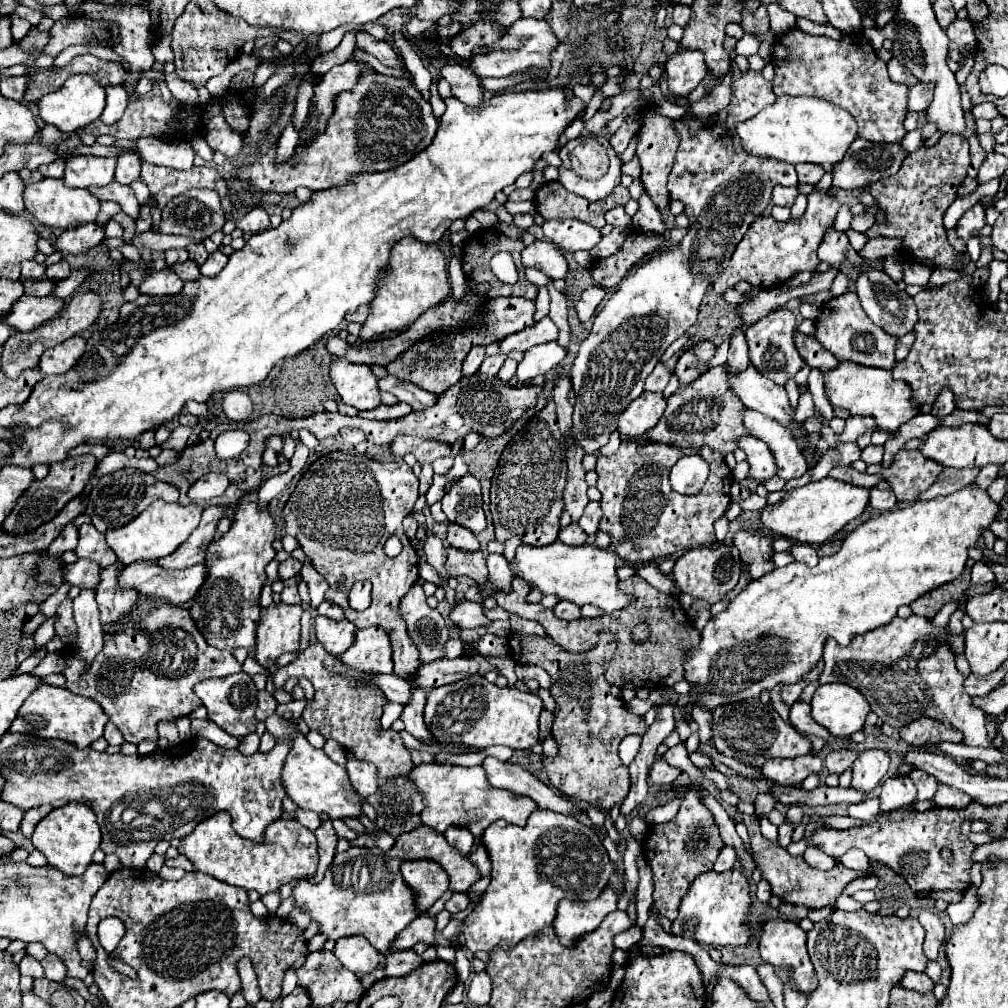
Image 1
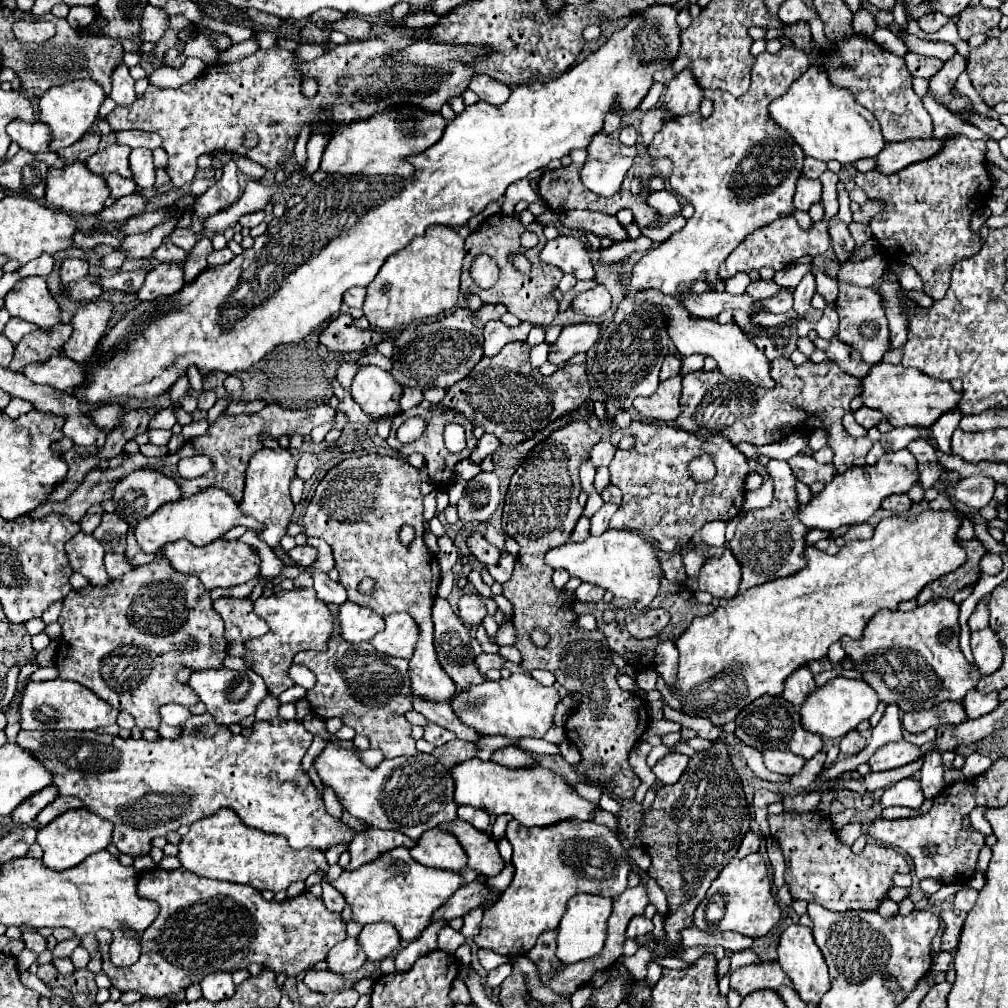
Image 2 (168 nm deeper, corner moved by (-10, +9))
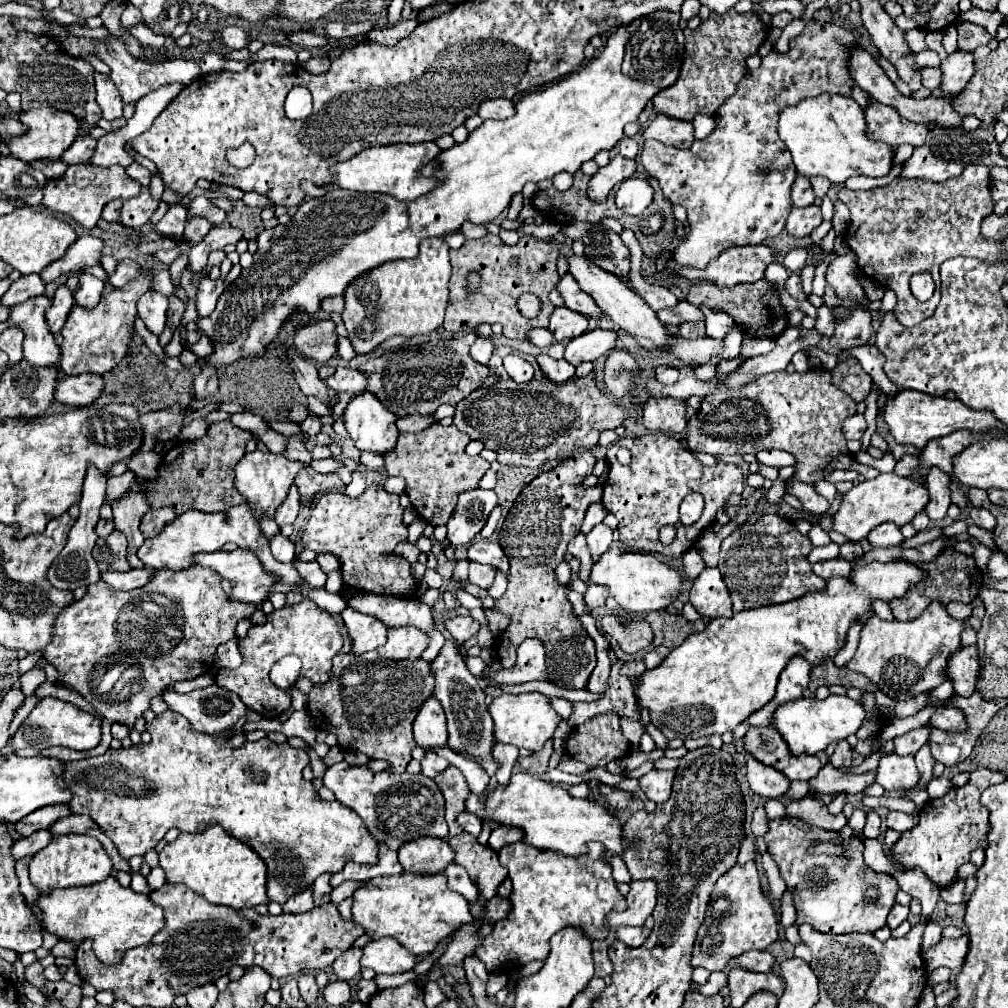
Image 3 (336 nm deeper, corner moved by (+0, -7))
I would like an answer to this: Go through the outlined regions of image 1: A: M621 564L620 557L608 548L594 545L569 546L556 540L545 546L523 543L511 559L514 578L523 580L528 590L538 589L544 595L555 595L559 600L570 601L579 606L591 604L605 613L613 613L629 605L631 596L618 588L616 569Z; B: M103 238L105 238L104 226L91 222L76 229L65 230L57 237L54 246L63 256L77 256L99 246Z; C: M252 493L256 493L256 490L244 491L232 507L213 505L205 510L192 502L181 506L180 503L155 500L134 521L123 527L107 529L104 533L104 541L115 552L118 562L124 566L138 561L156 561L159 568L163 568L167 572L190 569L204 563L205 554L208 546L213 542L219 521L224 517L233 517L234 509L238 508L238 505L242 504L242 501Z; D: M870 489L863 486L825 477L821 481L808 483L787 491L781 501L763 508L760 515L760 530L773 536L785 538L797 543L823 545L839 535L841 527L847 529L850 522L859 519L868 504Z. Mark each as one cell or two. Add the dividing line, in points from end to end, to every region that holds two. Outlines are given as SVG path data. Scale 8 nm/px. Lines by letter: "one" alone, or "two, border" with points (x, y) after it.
A: one
B: one
C: two, border (204, 510), (196, 527), (185, 540), (175, 550), (155, 560)
D: one

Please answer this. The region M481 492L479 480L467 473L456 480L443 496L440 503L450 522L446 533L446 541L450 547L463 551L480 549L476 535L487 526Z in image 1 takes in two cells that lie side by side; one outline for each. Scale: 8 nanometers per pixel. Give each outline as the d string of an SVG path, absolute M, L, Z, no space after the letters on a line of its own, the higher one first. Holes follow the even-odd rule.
M467 473L456 480L440 502L450 523L469 529L475 536L487 526L481 492L479 480Z
M450 523L447 527L446 541L454 549L463 551L477 551L480 549L477 536L469 529L460 527L456 523Z

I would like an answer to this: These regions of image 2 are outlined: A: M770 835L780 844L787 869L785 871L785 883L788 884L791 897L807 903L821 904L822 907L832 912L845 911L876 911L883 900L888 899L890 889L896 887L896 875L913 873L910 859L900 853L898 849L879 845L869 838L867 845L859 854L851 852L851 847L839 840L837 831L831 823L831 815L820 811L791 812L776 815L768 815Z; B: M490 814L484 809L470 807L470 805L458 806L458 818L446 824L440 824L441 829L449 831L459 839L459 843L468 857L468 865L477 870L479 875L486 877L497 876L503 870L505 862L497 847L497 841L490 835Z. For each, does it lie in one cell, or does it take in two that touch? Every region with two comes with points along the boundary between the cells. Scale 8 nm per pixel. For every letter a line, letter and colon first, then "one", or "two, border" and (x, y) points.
A: one
B: two, border (458, 816), (475, 827), (488, 831)

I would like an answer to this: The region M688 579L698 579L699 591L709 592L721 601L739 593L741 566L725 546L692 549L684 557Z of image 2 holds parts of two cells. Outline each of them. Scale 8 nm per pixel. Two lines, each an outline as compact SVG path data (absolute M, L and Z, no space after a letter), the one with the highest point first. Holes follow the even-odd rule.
M725 546L700 550L692 549L692 551L687 553L684 557L684 567L688 579L698 579L701 568L703 568L707 559L720 557L723 553L725 553L725 550L727 550Z
M727 549L720 557L707 559L699 573L698 588L721 601L730 600L739 593L741 579L741 566Z

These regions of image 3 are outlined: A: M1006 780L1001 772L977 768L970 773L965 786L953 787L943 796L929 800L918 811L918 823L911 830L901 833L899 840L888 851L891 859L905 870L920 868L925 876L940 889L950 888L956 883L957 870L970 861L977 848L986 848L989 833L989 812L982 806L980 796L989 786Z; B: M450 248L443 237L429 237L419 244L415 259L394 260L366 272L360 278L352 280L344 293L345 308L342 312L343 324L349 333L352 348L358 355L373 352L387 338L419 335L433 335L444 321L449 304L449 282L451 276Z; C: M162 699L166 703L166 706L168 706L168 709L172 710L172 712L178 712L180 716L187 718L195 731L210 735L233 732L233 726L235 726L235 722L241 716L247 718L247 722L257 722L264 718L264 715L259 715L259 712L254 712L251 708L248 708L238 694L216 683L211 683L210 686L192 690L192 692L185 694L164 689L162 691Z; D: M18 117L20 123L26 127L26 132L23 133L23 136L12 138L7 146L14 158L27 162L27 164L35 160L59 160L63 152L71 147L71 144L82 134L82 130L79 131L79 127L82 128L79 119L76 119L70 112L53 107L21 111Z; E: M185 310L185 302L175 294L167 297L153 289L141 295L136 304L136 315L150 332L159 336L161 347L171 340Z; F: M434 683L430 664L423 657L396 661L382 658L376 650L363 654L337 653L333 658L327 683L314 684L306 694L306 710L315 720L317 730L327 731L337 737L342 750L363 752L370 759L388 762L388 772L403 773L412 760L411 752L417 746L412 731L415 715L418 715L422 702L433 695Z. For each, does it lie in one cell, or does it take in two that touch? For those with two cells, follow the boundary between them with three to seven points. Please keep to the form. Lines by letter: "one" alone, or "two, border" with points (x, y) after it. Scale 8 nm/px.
A: one
B: one
C: one
D: one
E: two, border (168, 297), (165, 326), (159, 336)
F: one

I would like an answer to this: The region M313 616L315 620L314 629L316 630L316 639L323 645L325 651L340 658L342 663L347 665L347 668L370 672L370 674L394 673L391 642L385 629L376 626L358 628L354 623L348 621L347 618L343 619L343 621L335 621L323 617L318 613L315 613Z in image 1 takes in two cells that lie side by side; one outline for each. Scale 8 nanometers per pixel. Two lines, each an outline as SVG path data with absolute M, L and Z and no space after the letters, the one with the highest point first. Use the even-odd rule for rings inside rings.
M315 613L313 616L316 639L323 645L325 651L337 658L341 658L341 655L351 647L358 627L351 621L348 621L347 618L343 619L343 621L335 621L318 613Z
M381 627L357 628L351 647L341 655L340 660L347 668L370 674L394 673L391 642Z

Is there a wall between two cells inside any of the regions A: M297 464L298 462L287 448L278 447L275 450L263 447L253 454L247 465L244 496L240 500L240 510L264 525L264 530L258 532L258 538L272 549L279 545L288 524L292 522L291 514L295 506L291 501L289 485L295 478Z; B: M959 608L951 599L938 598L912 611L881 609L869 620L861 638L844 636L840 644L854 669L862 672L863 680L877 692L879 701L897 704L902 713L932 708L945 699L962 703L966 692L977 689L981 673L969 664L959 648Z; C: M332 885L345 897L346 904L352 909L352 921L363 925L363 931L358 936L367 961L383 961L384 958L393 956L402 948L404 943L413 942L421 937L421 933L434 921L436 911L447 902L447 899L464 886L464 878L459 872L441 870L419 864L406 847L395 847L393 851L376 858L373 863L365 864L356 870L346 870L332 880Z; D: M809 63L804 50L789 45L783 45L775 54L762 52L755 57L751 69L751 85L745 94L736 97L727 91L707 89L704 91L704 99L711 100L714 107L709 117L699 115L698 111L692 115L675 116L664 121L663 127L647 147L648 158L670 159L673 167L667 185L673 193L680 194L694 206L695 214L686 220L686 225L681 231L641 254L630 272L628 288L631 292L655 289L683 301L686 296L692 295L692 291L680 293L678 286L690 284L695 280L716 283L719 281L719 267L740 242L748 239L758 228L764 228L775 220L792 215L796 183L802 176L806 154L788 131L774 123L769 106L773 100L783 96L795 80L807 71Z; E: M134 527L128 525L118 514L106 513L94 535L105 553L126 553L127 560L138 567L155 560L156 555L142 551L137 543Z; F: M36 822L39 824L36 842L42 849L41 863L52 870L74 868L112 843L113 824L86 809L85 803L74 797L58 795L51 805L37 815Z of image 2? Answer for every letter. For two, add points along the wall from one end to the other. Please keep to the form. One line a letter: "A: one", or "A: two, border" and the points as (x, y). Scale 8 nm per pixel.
A: one
B: one
C: two, border (364, 924), (376, 921), (389, 922), (395, 928), (403, 943)
D: one
E: two, border (130, 525), (125, 534), (126, 552)
F: two, border (85, 809), (68, 809), (39, 828)

